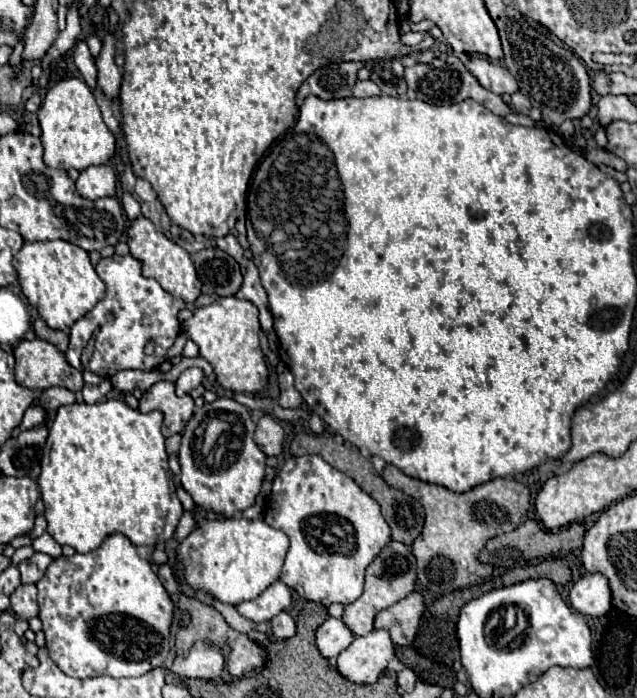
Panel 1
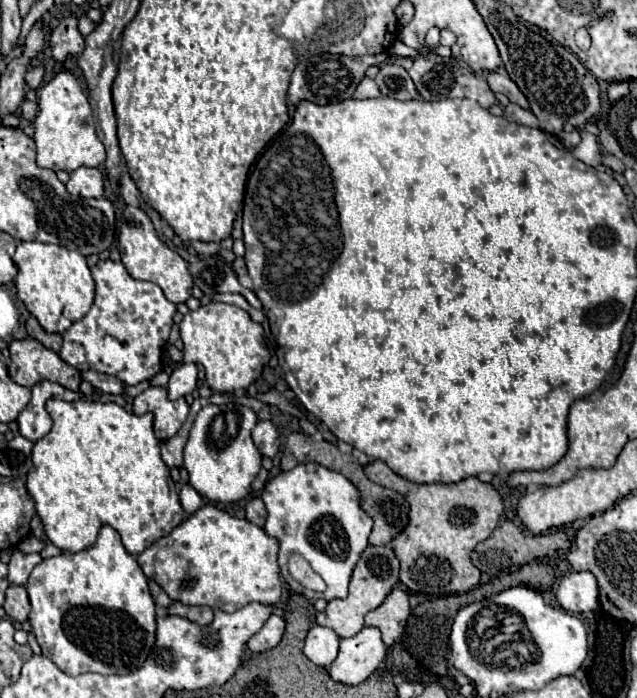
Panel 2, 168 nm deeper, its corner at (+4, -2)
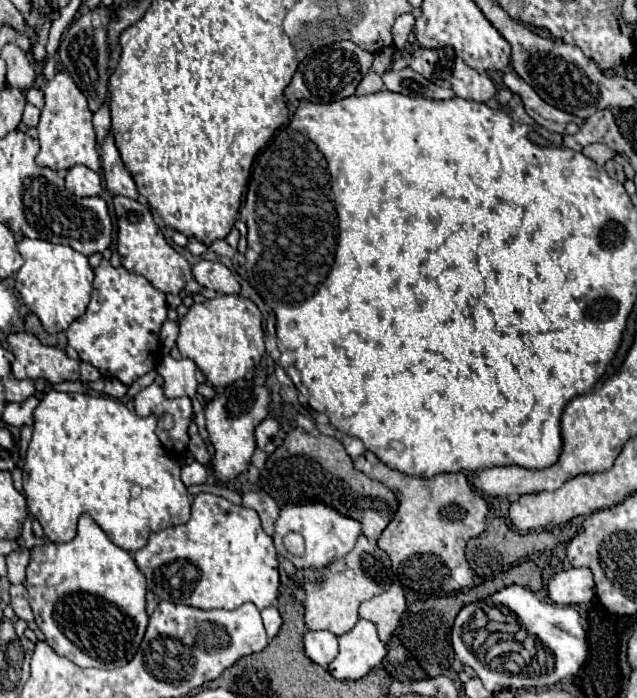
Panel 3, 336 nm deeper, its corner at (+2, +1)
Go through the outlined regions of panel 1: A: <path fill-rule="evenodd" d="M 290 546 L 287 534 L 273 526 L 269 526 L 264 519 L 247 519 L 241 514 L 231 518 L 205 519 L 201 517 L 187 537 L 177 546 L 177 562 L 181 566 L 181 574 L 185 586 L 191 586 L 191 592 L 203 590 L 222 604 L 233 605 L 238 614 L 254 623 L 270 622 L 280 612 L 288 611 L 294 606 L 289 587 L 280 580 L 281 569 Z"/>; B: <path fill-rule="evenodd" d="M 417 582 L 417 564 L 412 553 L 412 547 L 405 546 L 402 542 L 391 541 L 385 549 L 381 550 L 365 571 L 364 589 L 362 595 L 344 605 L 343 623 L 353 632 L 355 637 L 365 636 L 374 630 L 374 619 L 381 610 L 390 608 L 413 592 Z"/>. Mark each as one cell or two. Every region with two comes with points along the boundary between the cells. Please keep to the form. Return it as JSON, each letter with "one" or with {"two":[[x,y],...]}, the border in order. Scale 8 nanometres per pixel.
{"A":{"two":[[279,578],[254,599],[243,601],[234,607]]},"B":"one"}

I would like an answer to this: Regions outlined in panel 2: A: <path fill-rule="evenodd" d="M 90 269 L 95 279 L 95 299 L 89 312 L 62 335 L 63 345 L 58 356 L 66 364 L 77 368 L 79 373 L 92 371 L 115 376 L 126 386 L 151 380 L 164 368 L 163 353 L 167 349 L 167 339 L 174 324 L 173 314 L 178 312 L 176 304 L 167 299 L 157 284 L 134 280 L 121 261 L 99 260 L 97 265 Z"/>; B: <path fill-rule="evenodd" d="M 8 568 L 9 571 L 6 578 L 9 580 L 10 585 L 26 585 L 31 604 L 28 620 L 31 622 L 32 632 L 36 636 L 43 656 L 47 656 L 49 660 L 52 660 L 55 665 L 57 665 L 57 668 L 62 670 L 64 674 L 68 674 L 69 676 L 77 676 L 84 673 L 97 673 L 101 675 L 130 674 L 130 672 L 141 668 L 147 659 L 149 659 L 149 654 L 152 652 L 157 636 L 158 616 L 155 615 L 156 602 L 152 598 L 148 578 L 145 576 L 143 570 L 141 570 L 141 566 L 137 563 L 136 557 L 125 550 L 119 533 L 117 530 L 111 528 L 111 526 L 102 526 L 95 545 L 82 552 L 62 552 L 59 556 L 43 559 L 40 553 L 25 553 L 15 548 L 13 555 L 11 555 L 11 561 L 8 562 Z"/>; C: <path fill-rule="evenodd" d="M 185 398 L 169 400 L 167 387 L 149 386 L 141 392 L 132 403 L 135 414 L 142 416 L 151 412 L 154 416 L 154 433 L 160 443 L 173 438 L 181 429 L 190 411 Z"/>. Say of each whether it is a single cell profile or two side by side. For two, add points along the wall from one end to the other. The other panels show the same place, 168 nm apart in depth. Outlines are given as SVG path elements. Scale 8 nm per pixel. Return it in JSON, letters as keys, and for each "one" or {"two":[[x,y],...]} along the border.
{"A":"one","B":{"two":[[44,559],[30,572],[26,584]]},"C":"one"}

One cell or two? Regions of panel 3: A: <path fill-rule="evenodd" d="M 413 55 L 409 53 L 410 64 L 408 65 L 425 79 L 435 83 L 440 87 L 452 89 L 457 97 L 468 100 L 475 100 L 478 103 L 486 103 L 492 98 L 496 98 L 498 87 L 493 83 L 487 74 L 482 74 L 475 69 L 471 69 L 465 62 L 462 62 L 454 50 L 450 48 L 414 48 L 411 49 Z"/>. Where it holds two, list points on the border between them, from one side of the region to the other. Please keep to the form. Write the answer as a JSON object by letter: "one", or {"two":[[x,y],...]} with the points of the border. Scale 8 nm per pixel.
{"A":"one"}

